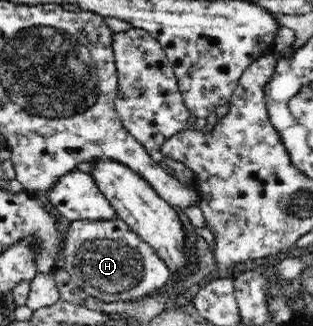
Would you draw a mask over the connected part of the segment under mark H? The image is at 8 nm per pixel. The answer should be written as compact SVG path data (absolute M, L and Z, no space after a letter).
M122 219L70 223L63 245L63 266L85 293L107 303L141 300L171 283L169 266Z

